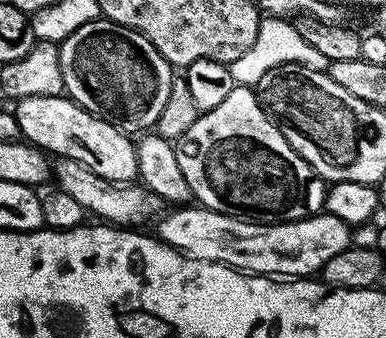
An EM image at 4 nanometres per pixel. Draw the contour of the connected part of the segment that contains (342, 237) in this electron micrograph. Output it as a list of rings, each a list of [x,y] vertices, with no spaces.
[[[184,204],[179,208],[169,209],[159,219],[160,231],[158,237],[167,246],[181,250],[190,258],[201,258],[211,262],[221,262],[235,270],[242,270],[250,274],[265,276],[312,276],[324,267],[326,260],[338,256],[348,246],[353,245],[353,231],[338,216],[330,216],[327,212],[303,218],[297,222],[267,223],[263,220],[245,220],[234,214],[223,214],[217,210],[208,210],[199,204]]]

